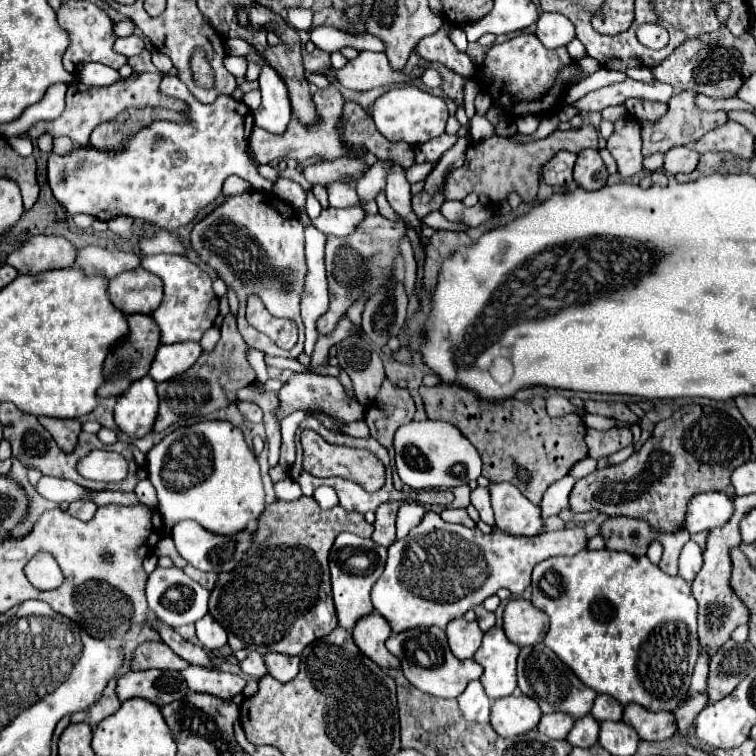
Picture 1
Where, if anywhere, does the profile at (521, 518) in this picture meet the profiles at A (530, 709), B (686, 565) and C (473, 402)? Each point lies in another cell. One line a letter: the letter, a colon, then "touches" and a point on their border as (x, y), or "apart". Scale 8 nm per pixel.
A: apart
B: apart
C: touches (518, 490)

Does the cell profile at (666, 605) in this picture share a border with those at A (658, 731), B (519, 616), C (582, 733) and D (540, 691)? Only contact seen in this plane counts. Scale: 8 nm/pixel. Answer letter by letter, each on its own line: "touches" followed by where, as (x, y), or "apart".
A: touches (647, 708)
B: touches (545, 613)
C: apart
D: touches (569, 668)

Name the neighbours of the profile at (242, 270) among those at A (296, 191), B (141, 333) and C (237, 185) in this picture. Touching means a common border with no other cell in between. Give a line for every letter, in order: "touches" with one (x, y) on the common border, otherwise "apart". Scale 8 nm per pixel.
A: touches (284, 200)
B: apart
C: touches (238, 193)

